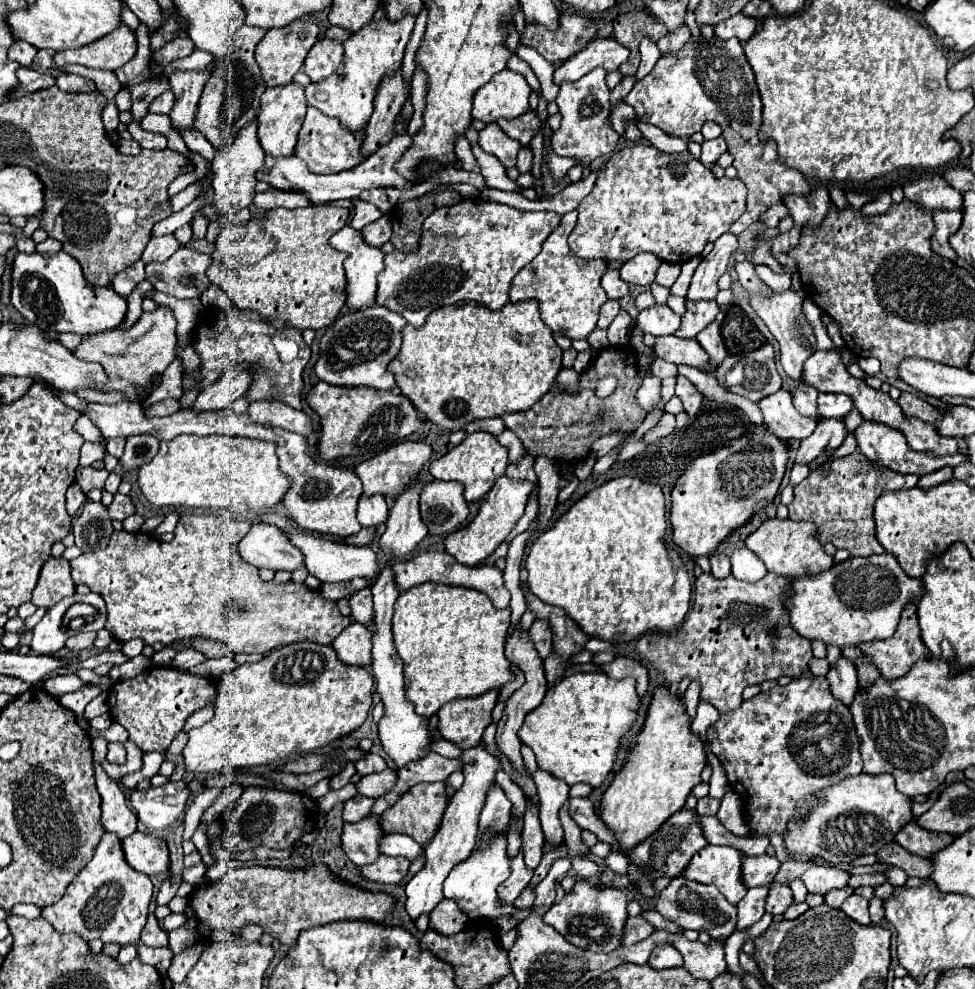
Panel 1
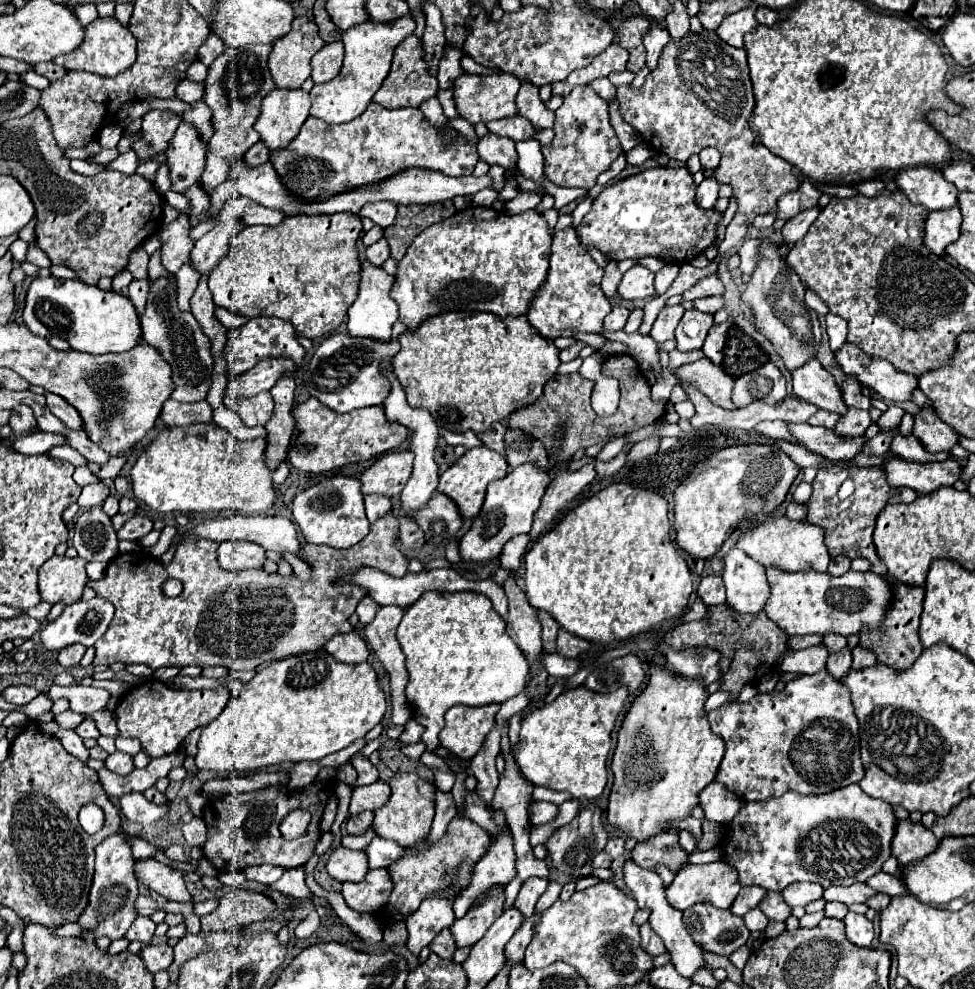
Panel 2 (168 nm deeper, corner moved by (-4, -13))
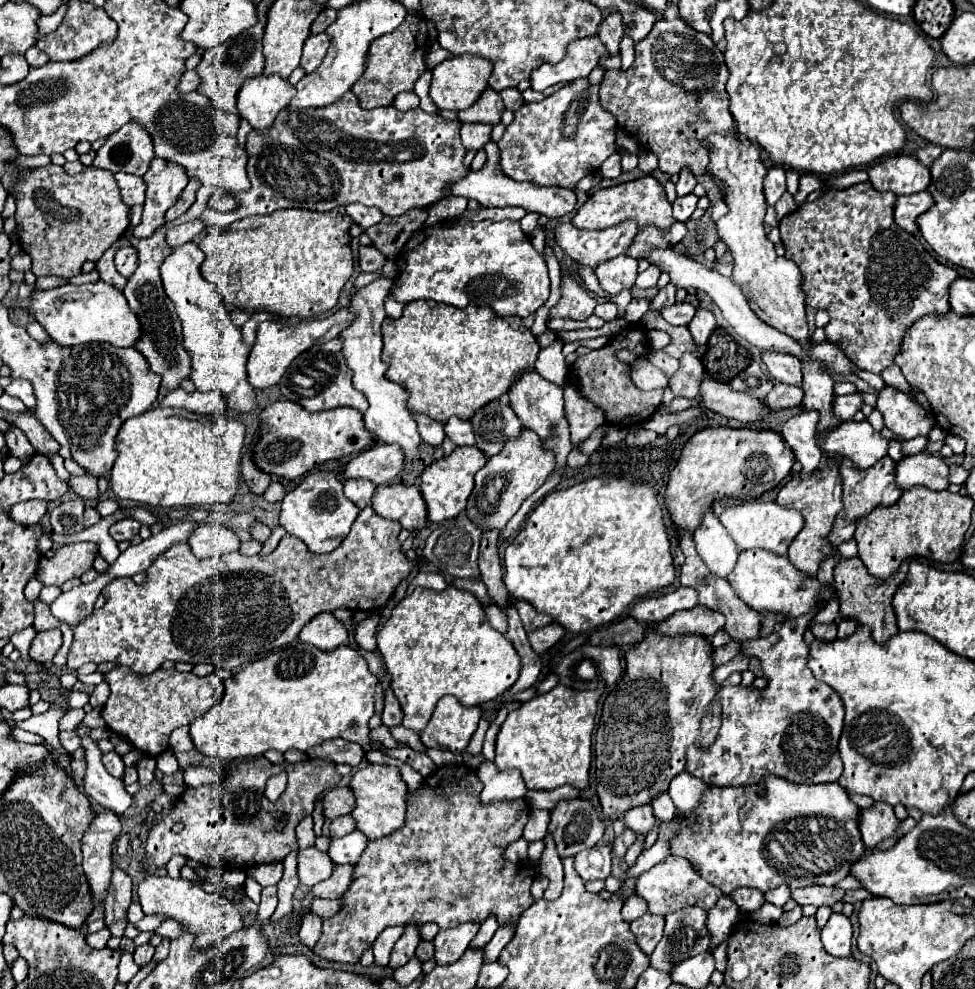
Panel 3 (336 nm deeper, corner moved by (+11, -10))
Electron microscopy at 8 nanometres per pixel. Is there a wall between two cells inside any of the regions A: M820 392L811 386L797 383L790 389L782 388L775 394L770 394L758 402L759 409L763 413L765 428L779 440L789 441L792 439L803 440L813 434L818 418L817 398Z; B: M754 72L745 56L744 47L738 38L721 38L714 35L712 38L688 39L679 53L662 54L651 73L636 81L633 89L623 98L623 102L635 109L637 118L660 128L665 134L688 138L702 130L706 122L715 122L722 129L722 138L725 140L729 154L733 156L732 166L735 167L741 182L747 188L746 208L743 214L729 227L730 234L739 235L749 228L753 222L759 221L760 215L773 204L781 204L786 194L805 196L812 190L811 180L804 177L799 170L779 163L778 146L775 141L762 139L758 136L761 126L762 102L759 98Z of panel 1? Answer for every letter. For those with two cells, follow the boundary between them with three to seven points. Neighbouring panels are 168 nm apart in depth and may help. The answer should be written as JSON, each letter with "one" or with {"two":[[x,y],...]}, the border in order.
{"A":{"two":[[789,389],[794,407],[805,416],[817,417]]},"B":"one"}

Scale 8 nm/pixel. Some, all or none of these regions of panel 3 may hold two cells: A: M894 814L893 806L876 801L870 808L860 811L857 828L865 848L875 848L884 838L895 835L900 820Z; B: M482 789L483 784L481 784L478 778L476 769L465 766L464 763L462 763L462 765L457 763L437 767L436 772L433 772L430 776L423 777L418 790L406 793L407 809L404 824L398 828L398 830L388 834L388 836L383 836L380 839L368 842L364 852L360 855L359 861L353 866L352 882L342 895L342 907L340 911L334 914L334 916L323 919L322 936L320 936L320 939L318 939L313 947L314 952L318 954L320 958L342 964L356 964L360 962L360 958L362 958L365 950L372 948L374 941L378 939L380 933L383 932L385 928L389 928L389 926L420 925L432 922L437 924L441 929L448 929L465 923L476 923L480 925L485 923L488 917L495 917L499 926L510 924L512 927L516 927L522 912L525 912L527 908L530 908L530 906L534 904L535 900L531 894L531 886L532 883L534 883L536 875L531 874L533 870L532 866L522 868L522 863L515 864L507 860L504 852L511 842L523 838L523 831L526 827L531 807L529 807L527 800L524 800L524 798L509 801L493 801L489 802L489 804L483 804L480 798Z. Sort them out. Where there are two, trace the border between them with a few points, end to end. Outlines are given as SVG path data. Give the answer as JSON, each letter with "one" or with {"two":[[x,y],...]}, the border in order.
{"A":"one","B":"one"}

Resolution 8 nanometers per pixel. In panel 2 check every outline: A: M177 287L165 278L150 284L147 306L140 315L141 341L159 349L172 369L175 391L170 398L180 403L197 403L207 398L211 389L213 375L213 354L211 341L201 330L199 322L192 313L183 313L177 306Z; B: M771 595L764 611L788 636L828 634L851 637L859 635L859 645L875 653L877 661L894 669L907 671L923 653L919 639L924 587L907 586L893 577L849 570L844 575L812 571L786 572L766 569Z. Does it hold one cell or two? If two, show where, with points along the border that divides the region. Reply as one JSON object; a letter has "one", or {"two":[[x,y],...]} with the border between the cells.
{"A":"one","B":{"two":[[889,577],[893,585],[893,604],[883,626],[878,630],[865,628],[859,635]]}}

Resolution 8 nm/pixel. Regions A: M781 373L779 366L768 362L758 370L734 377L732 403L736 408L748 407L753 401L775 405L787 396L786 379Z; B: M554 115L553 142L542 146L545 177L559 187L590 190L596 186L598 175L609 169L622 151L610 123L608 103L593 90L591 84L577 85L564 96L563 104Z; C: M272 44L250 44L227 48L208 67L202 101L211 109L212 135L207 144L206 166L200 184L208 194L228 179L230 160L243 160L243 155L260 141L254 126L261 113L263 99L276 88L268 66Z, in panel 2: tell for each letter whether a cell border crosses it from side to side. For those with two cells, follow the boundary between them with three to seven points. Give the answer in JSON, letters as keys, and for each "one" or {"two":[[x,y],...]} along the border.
{"A":"one","B":"one","C":"one"}

